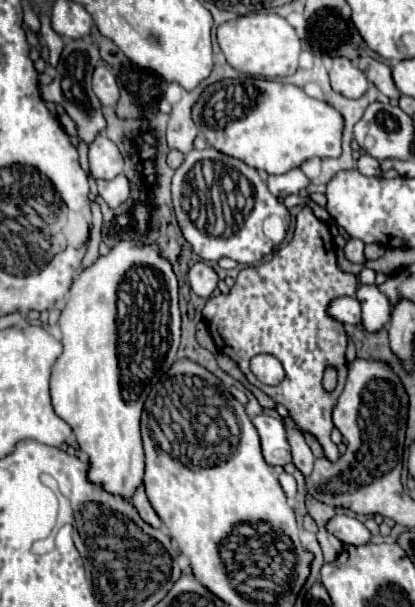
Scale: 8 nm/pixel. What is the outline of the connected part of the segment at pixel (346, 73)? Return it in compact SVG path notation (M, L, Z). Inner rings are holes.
M336 57L330 69L330 85L336 93L350 99L358 99L366 93L368 79L350 59Z

